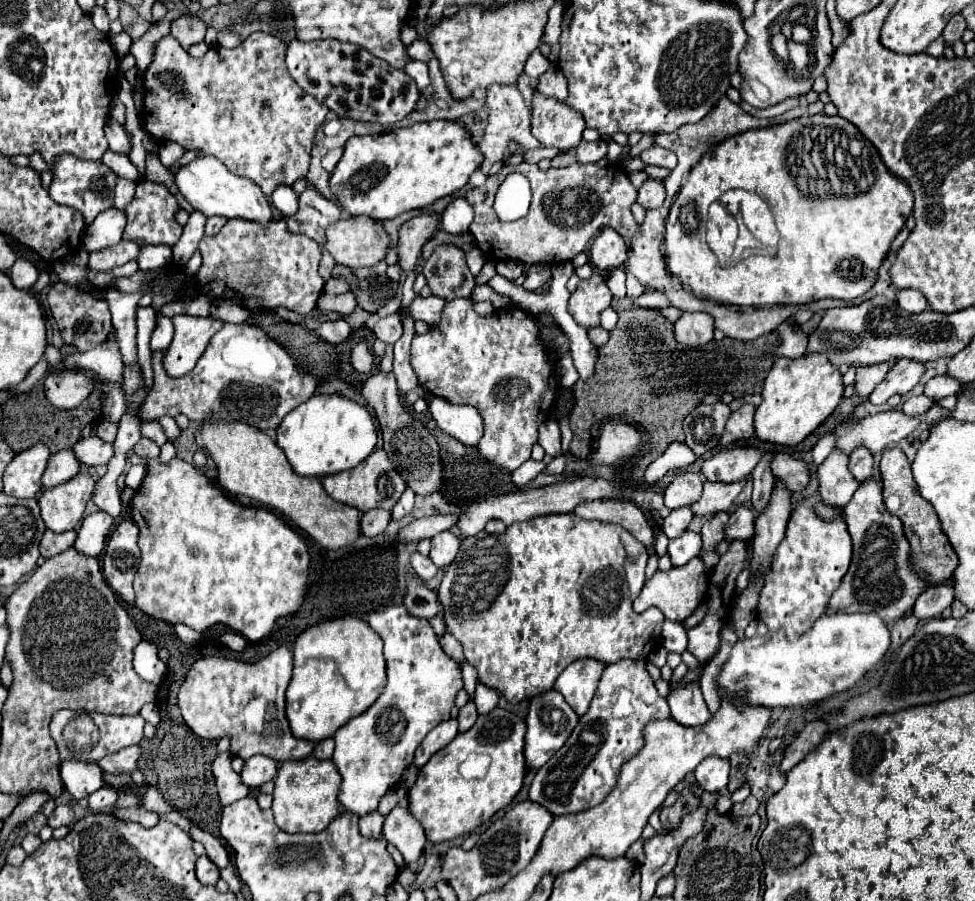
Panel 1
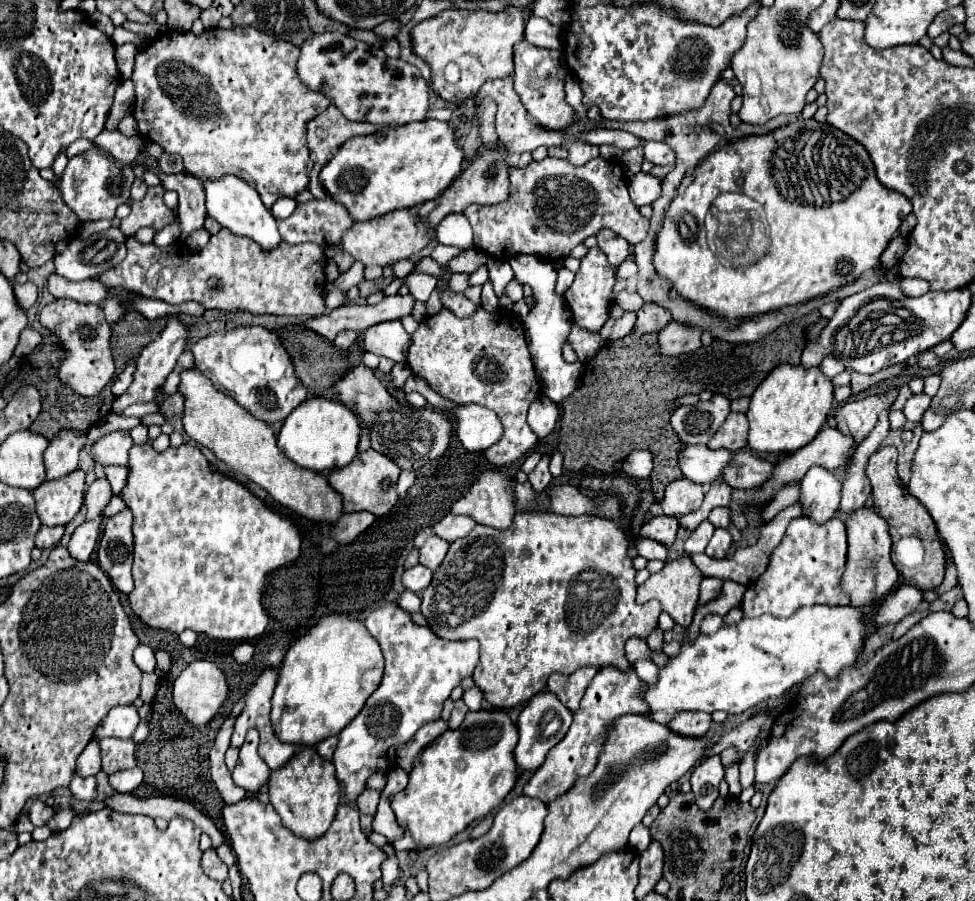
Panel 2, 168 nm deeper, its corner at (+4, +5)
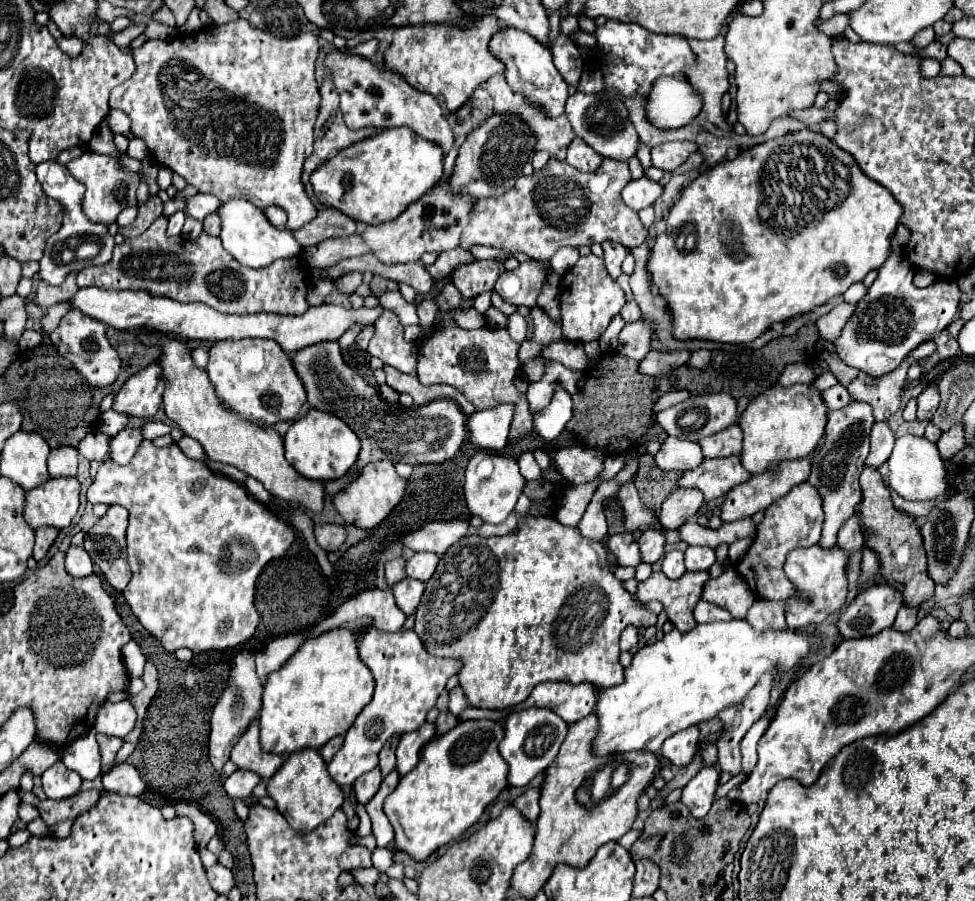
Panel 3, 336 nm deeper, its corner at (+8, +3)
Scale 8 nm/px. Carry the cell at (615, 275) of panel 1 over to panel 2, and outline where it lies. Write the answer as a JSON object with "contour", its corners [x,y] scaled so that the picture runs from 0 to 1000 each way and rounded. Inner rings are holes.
{"contour":[[[644,286],[638,295],[634,295],[634,300],[632,300],[632,311],[644,311],[644,309],[652,306],[652,302],[654,302],[654,297],[652,297],[650,289]]]}

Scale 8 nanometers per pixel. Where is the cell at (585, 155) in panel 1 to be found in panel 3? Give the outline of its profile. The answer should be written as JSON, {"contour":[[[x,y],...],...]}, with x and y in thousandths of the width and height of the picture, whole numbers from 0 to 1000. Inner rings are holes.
{"contour":[[[589,153],[587,155],[587,160],[583,162],[583,175],[581,175],[581,180],[585,182],[585,184],[589,184],[591,189],[595,189],[595,191],[609,191],[609,189],[613,189],[613,184],[617,182],[617,173],[611,169],[611,166],[607,166],[597,153]]]}

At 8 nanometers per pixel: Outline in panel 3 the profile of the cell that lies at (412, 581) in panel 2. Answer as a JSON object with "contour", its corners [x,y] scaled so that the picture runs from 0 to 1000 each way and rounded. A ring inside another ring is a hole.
{"contour":[[[414,642],[412,646],[408,646],[408,650],[402,653],[404,664],[406,664],[406,673],[416,681],[423,684],[427,679],[427,673],[435,659],[435,648],[429,644],[421,644]]]}

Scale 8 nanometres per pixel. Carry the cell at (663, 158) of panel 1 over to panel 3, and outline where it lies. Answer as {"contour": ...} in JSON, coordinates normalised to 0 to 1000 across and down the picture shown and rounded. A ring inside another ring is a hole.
{"contour":[[[683,158],[669,164],[669,182],[677,189],[691,189],[697,182],[706,178],[710,169],[714,169],[716,162],[712,158]]]}

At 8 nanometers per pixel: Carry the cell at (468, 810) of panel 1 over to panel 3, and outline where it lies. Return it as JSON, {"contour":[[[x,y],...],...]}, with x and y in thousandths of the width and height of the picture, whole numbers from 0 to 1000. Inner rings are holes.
{"contour":[[[478,799],[453,817],[445,817],[433,830],[429,850],[410,863],[410,870],[394,890],[408,943],[433,957],[492,910],[496,897],[519,875],[521,850],[511,837],[511,824],[515,824],[513,804]]]}

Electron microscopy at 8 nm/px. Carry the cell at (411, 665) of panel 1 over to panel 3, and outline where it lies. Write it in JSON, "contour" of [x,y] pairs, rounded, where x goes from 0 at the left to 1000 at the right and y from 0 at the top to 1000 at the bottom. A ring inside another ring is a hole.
{"contour":[[[382,695],[369,710],[369,733],[382,746],[386,764],[382,779],[367,792],[365,801],[355,812],[353,828],[336,846],[338,863],[347,872],[361,872],[371,859],[388,850],[388,837],[402,817],[431,808],[439,788],[445,786],[455,766],[457,755],[472,744],[470,735],[441,730],[431,708],[414,697],[408,701],[392,701]]]}

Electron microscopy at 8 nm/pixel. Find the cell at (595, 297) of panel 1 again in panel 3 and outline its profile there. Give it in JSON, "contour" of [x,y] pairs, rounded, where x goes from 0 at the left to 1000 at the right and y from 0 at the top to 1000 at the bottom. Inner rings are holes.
{"contour":[[[595,284],[589,297],[585,297],[574,311],[574,342],[576,342],[576,371],[587,380],[607,380],[624,364],[626,355],[636,349],[640,340],[640,322],[619,297],[619,291],[609,284]]]}

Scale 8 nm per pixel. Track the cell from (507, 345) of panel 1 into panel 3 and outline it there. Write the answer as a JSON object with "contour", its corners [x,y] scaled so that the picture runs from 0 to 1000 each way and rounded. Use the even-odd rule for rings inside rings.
{"contour":[[[462,355],[453,366],[431,380],[429,422],[435,428],[462,426],[470,431],[490,455],[501,455],[515,446],[529,446],[527,479],[523,479],[523,491],[527,491],[546,479],[546,462],[539,440],[533,437],[527,428],[527,422],[533,415],[531,386],[533,382],[523,375],[519,364],[496,362],[494,366],[476,366]]]}

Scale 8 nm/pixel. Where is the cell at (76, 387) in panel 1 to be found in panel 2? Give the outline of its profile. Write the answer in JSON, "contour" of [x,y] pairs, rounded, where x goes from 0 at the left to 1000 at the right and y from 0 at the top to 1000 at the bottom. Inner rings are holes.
{"contour":[[[59,331],[41,346],[41,360],[51,364],[68,386],[68,400],[59,406],[59,422],[82,440],[98,440],[117,417],[117,400],[113,393],[113,362],[101,337]]]}

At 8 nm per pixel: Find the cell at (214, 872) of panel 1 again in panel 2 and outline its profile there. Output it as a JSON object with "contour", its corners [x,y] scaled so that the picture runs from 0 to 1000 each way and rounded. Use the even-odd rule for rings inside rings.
{"contour":[[[211,943],[207,948],[207,954],[205,954],[205,961],[209,966],[209,970],[222,979],[230,979],[234,974],[234,963],[232,959],[224,952],[224,948],[219,943]]]}

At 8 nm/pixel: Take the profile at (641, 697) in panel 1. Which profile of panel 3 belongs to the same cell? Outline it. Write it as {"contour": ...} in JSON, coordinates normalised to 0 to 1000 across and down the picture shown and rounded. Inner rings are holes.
{"contour":[[[544,875],[539,877],[535,883],[531,883],[527,888],[527,895],[535,901],[535,906],[546,912],[552,908],[554,903],[554,897],[552,897],[552,888],[554,888],[554,875]]]}

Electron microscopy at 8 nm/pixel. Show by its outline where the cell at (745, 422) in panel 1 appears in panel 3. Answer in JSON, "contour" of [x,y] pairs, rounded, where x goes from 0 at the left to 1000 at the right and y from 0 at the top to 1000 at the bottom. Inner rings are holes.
{"contour":[[[757,471],[749,473],[749,477],[724,484],[718,488],[718,497],[722,508],[745,508],[761,502],[761,477]]]}

